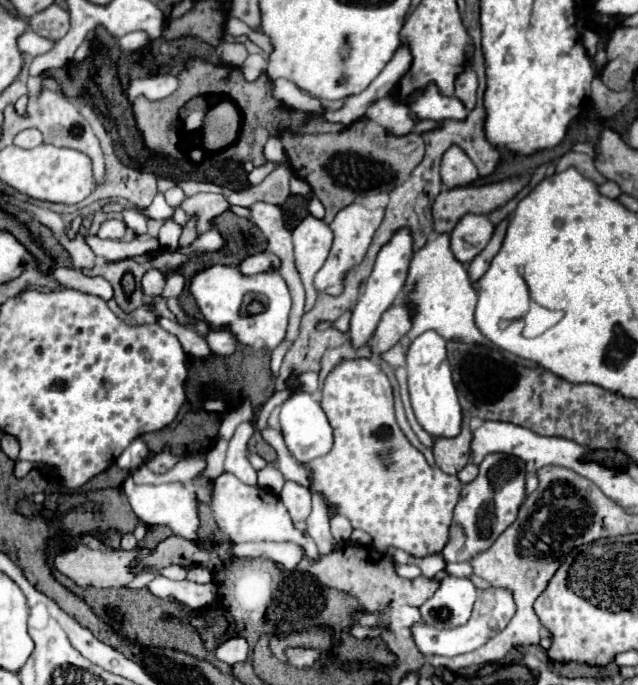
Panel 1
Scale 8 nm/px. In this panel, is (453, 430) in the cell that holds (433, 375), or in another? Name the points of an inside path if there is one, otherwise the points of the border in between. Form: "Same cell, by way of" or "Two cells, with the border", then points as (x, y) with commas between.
Same cell, by way of (455, 420)

